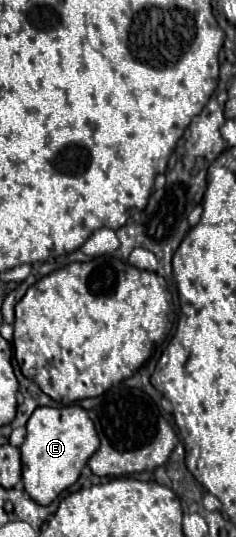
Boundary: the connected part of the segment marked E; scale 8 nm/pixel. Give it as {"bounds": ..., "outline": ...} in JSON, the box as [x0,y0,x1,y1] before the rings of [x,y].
{"bounds":[20,404,98,506],"outline":[[[78,404],[62,406],[62,408],[40,406],[32,412],[26,428],[28,428],[28,434],[20,448],[24,490],[30,494],[34,502],[46,506],[62,490],[66,490],[78,480],[88,458],[98,448],[98,434],[86,410]]]}

